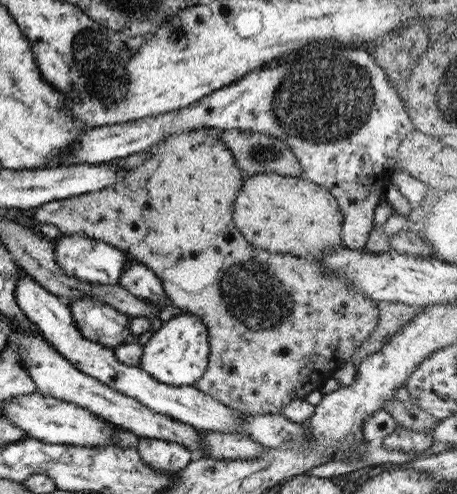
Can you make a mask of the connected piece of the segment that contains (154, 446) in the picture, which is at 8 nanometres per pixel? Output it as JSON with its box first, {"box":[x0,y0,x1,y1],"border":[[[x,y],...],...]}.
{"box":[134,438,192,473],"border":[[[142,438],[134,446],[143,463],[155,471],[176,473],[192,459],[192,454],[181,444],[160,439]]]}

